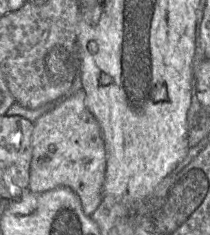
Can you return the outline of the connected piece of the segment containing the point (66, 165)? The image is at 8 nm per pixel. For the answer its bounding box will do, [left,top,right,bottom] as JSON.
[29,89,106,216]

